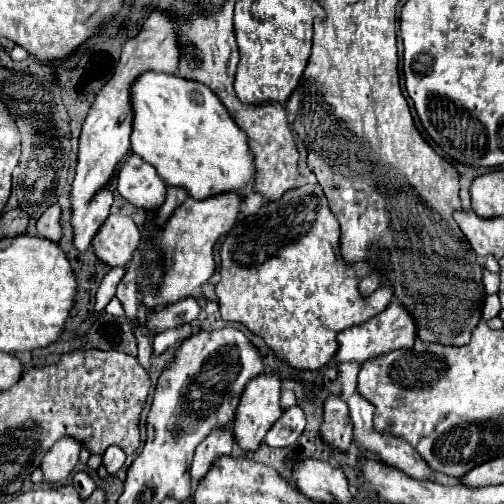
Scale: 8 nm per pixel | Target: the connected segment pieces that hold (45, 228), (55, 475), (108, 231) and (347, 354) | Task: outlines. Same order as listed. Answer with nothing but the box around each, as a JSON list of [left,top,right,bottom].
[[37,204,63,242],[41,440,81,486],[93,214,141,266],[335,302,417,364]]

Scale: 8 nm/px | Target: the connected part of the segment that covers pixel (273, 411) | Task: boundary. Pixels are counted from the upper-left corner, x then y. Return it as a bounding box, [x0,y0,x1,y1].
[233,374,281,452]

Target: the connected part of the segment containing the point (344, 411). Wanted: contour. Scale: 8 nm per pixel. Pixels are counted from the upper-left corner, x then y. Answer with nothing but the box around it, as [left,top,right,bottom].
[319,396,351,452]

